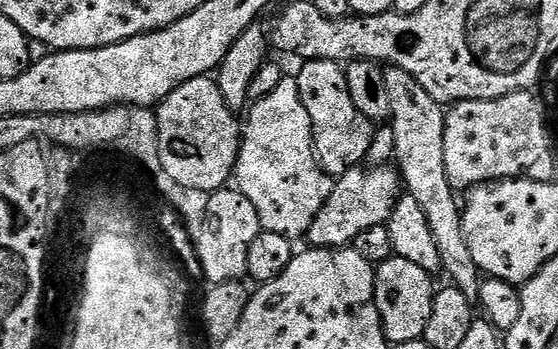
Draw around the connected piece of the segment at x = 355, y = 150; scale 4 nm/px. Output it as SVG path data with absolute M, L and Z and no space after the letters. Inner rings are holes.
M306 61L299 67L300 73L295 74L295 79L298 95L302 95L302 107L306 107L306 115L310 115L316 160L325 173L335 179L357 168L367 158L374 123L354 107L354 99L350 99L350 83L346 83L345 66L341 62Z

